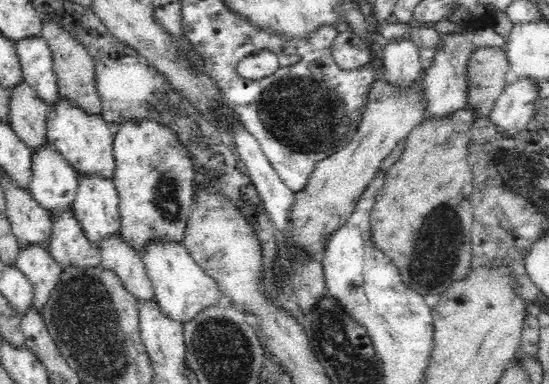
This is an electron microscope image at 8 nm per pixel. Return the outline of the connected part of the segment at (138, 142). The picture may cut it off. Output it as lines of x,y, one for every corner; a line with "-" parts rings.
126,119
115,128
113,140
115,171
112,181
118,196
121,235
132,245
132,249
142,256
152,241
183,242
186,221
194,202
194,165
184,145
180,143
178,134
154,119
140,119
140,122

